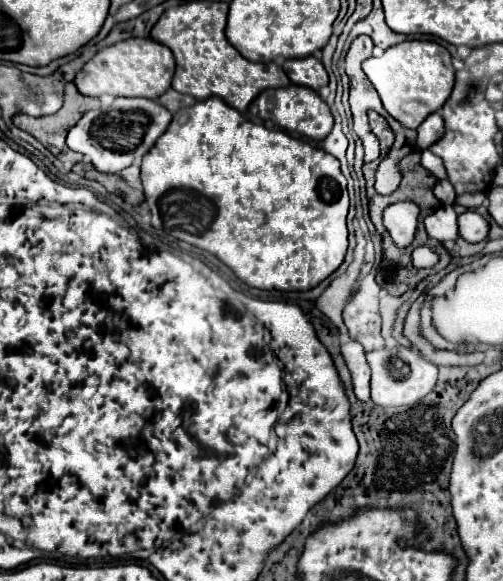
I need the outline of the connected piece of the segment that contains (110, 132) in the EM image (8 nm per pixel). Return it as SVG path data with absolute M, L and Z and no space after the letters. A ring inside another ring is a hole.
M111 98L99 110L89 110L67 134L67 146L91 160L99 172L121 172L131 164L139 164L143 154L155 144L171 122L167 108L147 98Z

